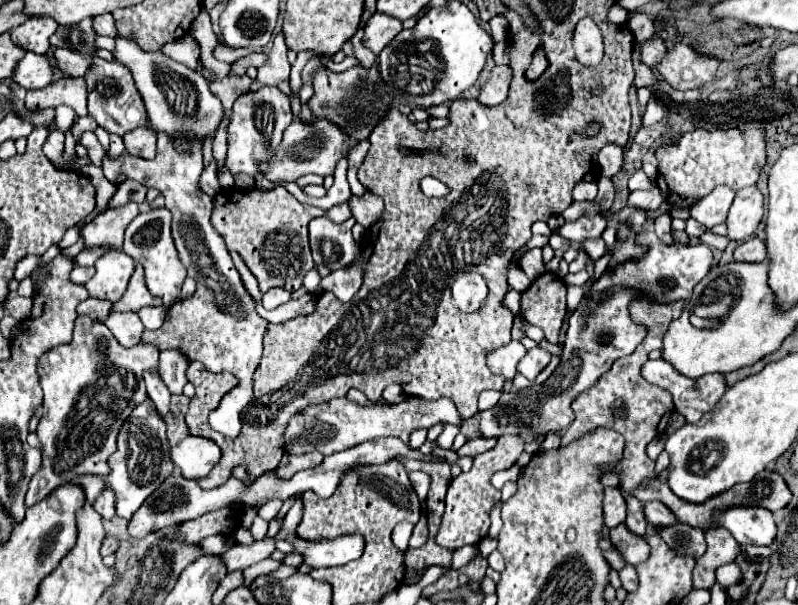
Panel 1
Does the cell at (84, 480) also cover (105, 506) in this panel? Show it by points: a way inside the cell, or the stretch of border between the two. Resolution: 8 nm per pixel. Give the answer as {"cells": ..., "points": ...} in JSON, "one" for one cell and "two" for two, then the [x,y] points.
{"cells":"two","points":[[93,504],[96,500],[96,497],[101,493],[101,490],[104,488],[105,482]]}

